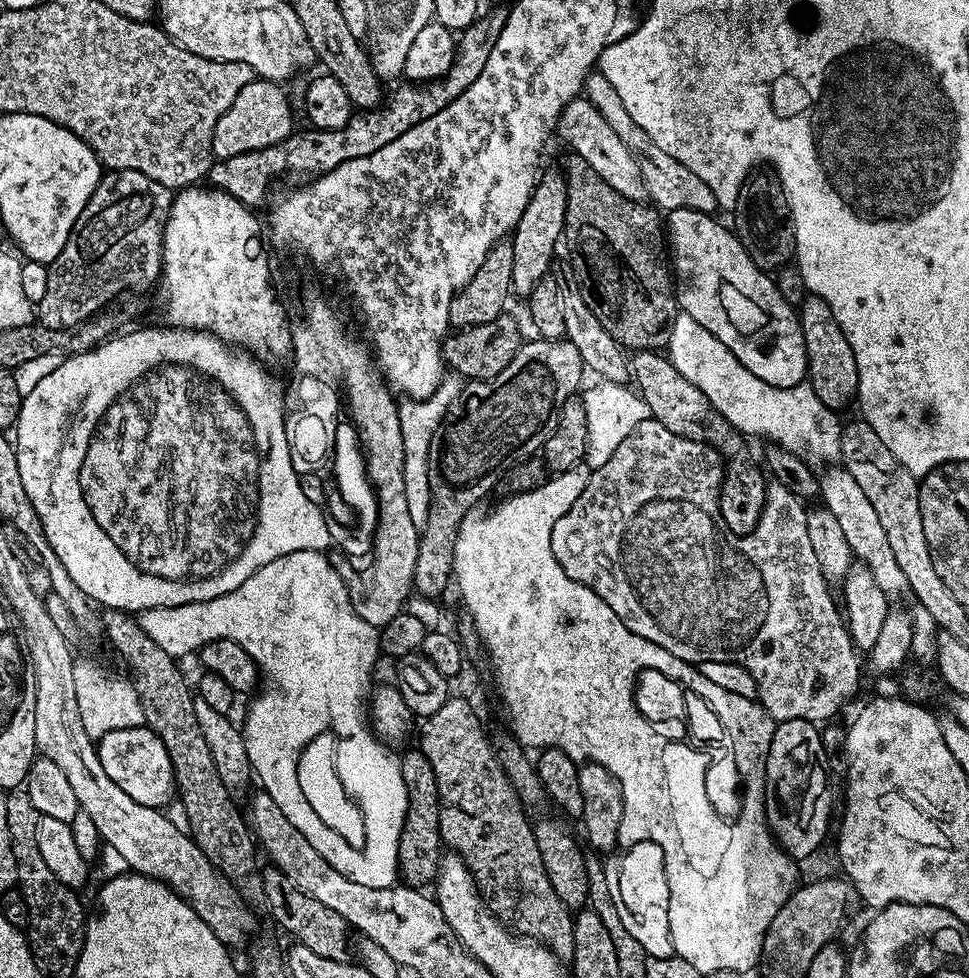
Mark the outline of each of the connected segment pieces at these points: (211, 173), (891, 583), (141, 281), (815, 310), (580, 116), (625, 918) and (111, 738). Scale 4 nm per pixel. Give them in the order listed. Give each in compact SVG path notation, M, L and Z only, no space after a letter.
M492 8L488 16L481 15L469 28L459 33L456 46L456 61L450 70L438 80L427 82L404 82L404 85L375 108L367 109L363 114L353 114L350 122L333 132L321 128L312 128L299 136L293 134L280 144L268 146L262 150L254 150L246 154L235 155L234 158L216 160L208 170L207 183L214 188L222 188L229 192L238 202L249 206L257 206L264 200L268 187L275 176L288 172L293 168L296 172L305 172L308 178L315 178L334 170L334 166L342 166L342 162L350 162L350 158L366 158L366 154L374 154L374 150L382 150L382 146L390 146L394 138L406 134L418 122L438 114L458 94L462 94L482 74L482 66L486 66L486 58L490 58L490 50L498 42L502 34L502 26L506 26L508 8Z
M832 466L825 476L819 477L820 494L819 499L823 507L838 518L838 523L842 526L842 531L846 533L846 542L850 542L850 550L853 557L868 567L870 574L874 574L874 580L878 586L890 598L896 598L899 592L908 592L906 574L902 574L902 566L898 566L894 558L894 550L890 550L890 538L886 538L886 529L882 526L882 521L878 518L878 513L874 511L874 506L870 506L870 498L862 491L862 486L854 482L854 478L842 466Z
M138 170L105 171L66 246L62 246L62 254L47 265L49 281L46 296L38 305L39 323L74 330L116 297L140 290L136 288L153 287L162 271L164 227L173 199L173 189Z
M809 295L798 308L803 341L806 343L808 383L827 408L839 411L855 401L858 388L858 366L850 342L838 326L830 306L818 296Z
M577 98L564 107L560 115L558 136L559 132L575 155L590 162L590 170L594 170L594 174L598 174L606 186L614 186L618 194L631 200L644 202L649 199L636 155L628 149L626 142L622 142L622 138L618 138L618 134L614 134L614 126L602 118L600 111L588 99Z
M647 840L629 844L620 851L609 855L603 861L606 886L610 886L610 898L614 902L614 910L618 910L618 918L622 918L622 926L626 926L626 930L630 930L630 935L636 939L638 946L642 946L645 957L671 956L673 950L668 913L670 886L664 869L662 846Z
M132 725L111 731L97 741L97 752L102 768L116 786L121 787L127 795L142 806L163 809L175 797L175 780L173 766L169 755L151 728L143 725Z

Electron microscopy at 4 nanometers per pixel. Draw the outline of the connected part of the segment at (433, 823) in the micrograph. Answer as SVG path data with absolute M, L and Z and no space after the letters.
M412 746L409 752L401 751L398 759L402 770L402 782L408 784L408 809L398 842L400 851L398 876L407 887L423 889L424 884L431 885L435 881L442 859L438 782L434 778L434 766L430 766L430 758L426 758L426 754L420 751L419 747Z

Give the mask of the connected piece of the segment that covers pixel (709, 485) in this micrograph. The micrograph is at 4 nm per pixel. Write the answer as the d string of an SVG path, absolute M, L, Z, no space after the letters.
M651 418L638 422L634 430L614 450L610 462L606 466L595 469L585 479L584 489L580 496L575 497L569 503L568 508L558 518L552 527L552 549L554 558L566 570L570 578L582 582L614 614L620 616L620 621L631 632L646 638L656 644L657 649L666 650L671 656L678 657L688 666L699 666L706 662L730 662L741 664L756 683L756 695L758 703L763 706L772 719L782 720L811 720L813 722L828 722L832 716L852 695L856 692L856 655L858 649L848 634L845 617L841 609L832 601L828 593L829 581L825 580L822 570L818 566L818 558L814 558L814 549L810 546L810 534L806 530L806 518L808 513L800 497L794 495L789 488L772 486L767 489L764 502L758 512L753 532L745 531L743 534L731 532L722 522L722 514L718 510L718 498L720 497L720 484L724 481L726 471L725 461L719 452L707 444L701 444L699 440L682 438L678 434L670 434L662 422Z

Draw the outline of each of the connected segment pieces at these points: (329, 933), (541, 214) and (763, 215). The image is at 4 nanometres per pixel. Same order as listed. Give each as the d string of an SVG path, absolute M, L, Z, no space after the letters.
M271 866L265 867L262 872L264 878L264 898L267 907L272 907L272 916L289 932L295 943L314 950L314 954L322 954L322 958L331 960L347 961L348 956L348 935L350 929L348 922L342 918L342 914L334 914L322 902L310 898L310 894L302 894L282 870Z
M541 171L530 202L526 206L526 210L522 210L522 218L518 218L515 228L510 233L510 243L514 250L511 291L515 295L517 292L521 298L527 298L539 280L549 275L554 264L552 255L556 252L556 243L561 243L564 234L567 201L568 187L563 171Z
M753 171L744 181L734 209L734 231L758 267L779 270L795 257L798 237L795 227L790 223L791 214L784 188L771 171Z

